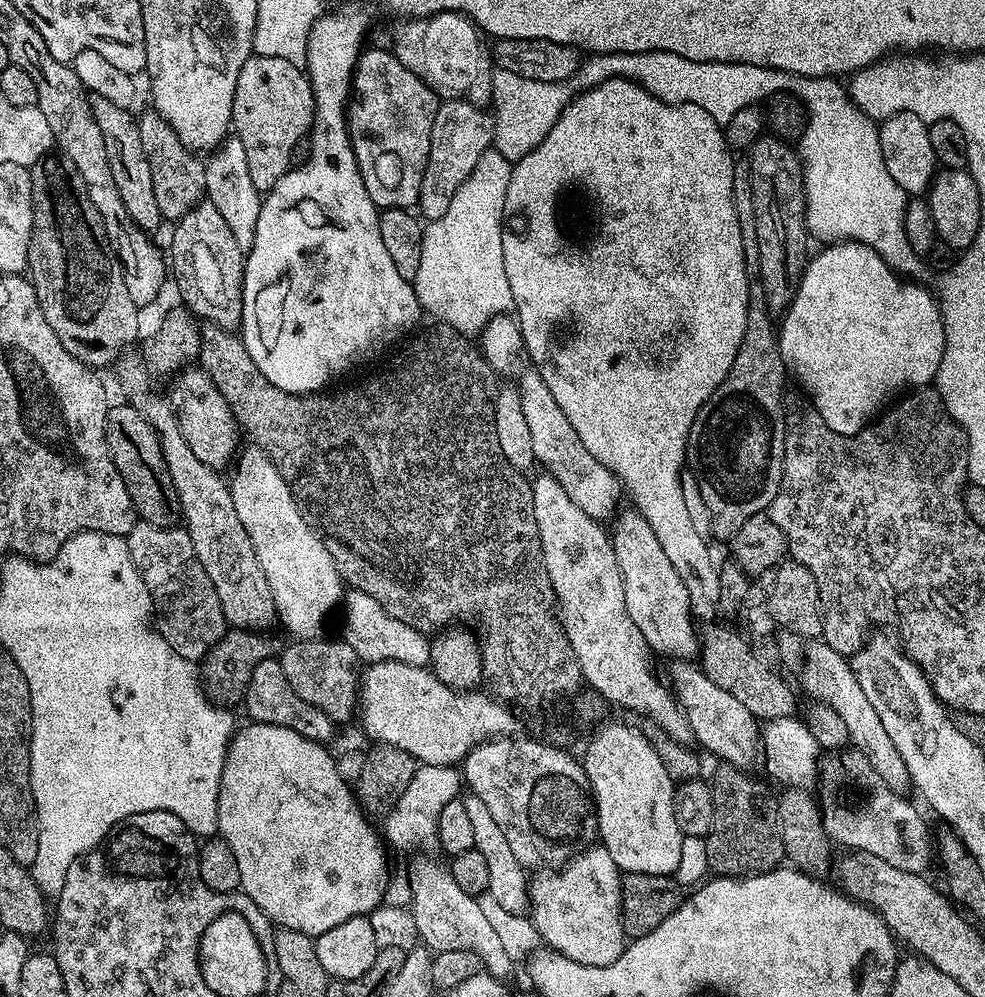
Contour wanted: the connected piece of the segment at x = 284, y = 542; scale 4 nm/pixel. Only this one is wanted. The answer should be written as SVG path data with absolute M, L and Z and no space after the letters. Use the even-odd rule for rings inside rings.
M248 446L239 453L235 461L236 477L230 480L230 491L234 510L238 510L238 518L242 526L246 526L246 534L250 534L250 542L254 546L254 554L258 558L258 566L262 566L262 574L266 574L266 582L270 586L270 594L274 594L276 614L279 623L284 623L286 631L296 640L314 640L321 635L324 623L332 611L337 611L342 600L342 581L336 569L330 550L321 542L316 531L304 521L300 507L292 498L290 486L282 478L282 474L270 462L270 458L261 448Z

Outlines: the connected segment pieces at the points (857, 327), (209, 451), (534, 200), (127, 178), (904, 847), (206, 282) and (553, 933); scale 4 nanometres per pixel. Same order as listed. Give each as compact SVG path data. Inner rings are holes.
M832 242L821 248L824 249L817 256L815 253L809 259L804 275L800 277L800 287L796 290L796 297L792 299L792 304L783 315L784 325L782 323L779 325L780 357L787 364L791 375L793 372L800 379L801 386L808 388L809 394L812 395L811 407L816 408L818 414L822 414L826 426L830 426L830 430L843 436L854 436L857 432L867 428L873 417L883 413L901 394L907 393L909 390L923 389L935 381L936 372L940 368L944 353L944 323L940 317L937 297L933 293L931 296L926 289L919 288L916 284L907 284L904 281L907 279L897 275L893 268L870 246L855 242Z
M199 366L183 369L172 382L170 403L176 410L176 421L182 430L182 438L186 438L190 450L194 450L194 458L217 470L224 470L228 463L229 467L238 452L238 447L236 448L238 425L236 419L232 417L226 398L222 398L222 394L216 389L207 372Z
M607 80L597 88L589 88L581 91L567 106L558 118L556 125L546 134L546 138L530 154L526 154L521 160L515 161L510 174L510 186L506 190L506 206L504 207L504 233L502 234L502 262L506 266L506 282L510 282L510 294L514 305L514 316L520 326L520 333L524 339L524 350L528 354L529 361L540 371L540 377L550 386L550 394L554 394L554 402L562 406L562 414L570 418L570 426L578 430L578 438L582 438L582 446L598 458L598 462L606 465L611 472L620 477L623 487L632 495L635 511L644 516L654 535L658 538L659 545L670 558L671 565L678 574L684 577L686 590L691 593L693 617L700 618L708 612L708 608L719 607L716 593L718 591L718 564L712 561L712 552L708 549L708 540L702 534L694 530L694 522L690 522L690 514L686 511L686 498L682 498L682 482L680 477L686 464L686 449L688 447L688 435L692 433L692 423L700 408L714 394L721 382L730 374L734 366L734 358L742 346L742 338L746 330L746 314L748 313L748 285L750 274L746 270L744 261L744 247L742 246L742 230L738 226L738 214L732 197L732 165L733 153L728 143L724 140L724 130L721 125L693 104L667 104L658 98L651 96L645 88L641 88L635 80ZM569 194L584 198L588 195L592 199L592 212L596 215L596 224L600 228L607 226L608 222L617 224L632 236L638 234L640 229L640 208L644 210L672 210L676 212L686 228L688 240L692 250L684 250L688 262L686 272L686 284L675 284L670 280L670 274L677 273L677 262L669 252L632 251L624 256L625 264L616 260L620 256L620 240L612 234L596 234L589 244L575 244L570 237L564 236L560 229L561 217L552 213L559 200L565 199Z
M89 95L90 110L94 114L94 122L98 122L98 130L102 130L102 138L106 142L106 154L110 160L111 173L114 177L114 184L118 187L118 194L122 204L130 214L131 220L141 229L147 232L154 232L160 224L163 225L164 219L158 204L155 201L153 183L150 175L150 164L146 161L146 154L142 151L142 138L138 134L138 120L135 115L127 108L114 106L114 102L109 102L107 98Z
M844 750L827 758L818 768L818 803L829 841L833 845L841 844L844 850L874 854L898 870L925 873L930 850L932 854L932 840L915 806L890 790L862 753Z
M201 202L175 221L170 252L170 276L176 279L183 307L201 321L218 328L236 330L242 318L244 301L245 249L238 246L230 226L218 214L218 206Z
M589 846L559 870L549 872L552 872L549 876L540 876L530 884L530 919L541 941L551 951L561 952L574 962L582 962L582 966L606 966L617 960L626 947L620 889L622 873L614 858L610 858L610 850L602 846Z

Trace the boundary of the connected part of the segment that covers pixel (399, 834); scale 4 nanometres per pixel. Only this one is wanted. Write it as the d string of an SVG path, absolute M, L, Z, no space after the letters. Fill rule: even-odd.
M419 765L410 780L410 785L402 792L394 805L391 805L384 818L382 832L385 841L402 856L412 856L420 848L433 848L437 845L438 817L446 803L459 797L462 789L461 771L453 765Z

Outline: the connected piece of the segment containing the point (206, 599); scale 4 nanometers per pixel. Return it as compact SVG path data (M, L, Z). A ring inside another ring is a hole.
M137 522L128 531L126 539L134 566L140 571L142 582L152 599L156 631L168 643L170 650L174 650L174 654L182 654L182 658L193 662L203 661L204 655L223 638L226 621L218 594L214 590L214 582L210 582L210 574L202 570L202 562L198 562L194 554L194 542L190 542L190 534L180 526L159 528L153 524Z

